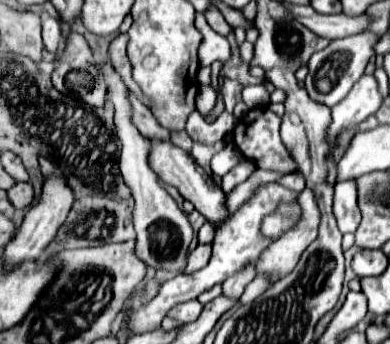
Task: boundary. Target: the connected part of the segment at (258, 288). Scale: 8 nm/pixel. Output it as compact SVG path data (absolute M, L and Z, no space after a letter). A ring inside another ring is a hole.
M257 276L257 278L245 288L245 292L243 292L243 296L241 296L241 304L249 304L249 302L253 302L253 300L255 300L257 296L261 296L267 288L269 288L267 278Z

